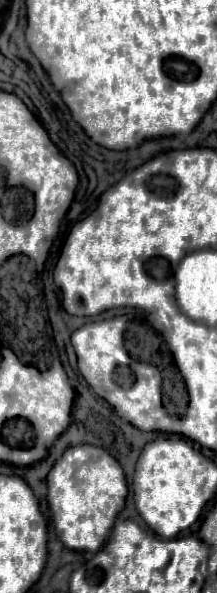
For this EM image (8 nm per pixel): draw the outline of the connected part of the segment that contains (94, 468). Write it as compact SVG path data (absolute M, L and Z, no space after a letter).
M94 445L68 447L62 453L62 457L54 463L52 471L48 473L48 505L52 509L52 519L54 519L60 541L70 549L96 553L104 545L104 541L114 525L116 515L124 509L126 493L128 493L128 487L126 487L124 471L110 453L106 453L104 449L94 447Z

